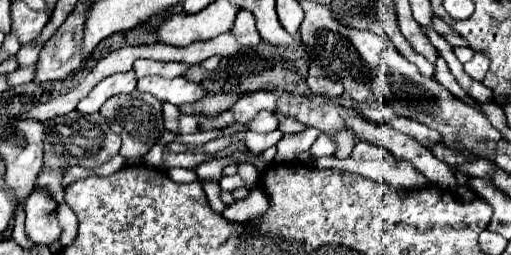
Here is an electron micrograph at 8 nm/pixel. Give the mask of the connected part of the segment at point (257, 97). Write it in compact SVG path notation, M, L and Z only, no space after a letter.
M255 91L255 93L245 93L235 101L231 107L231 113L237 123L247 123L251 121L261 109L275 111L277 109L277 95L271 91Z

